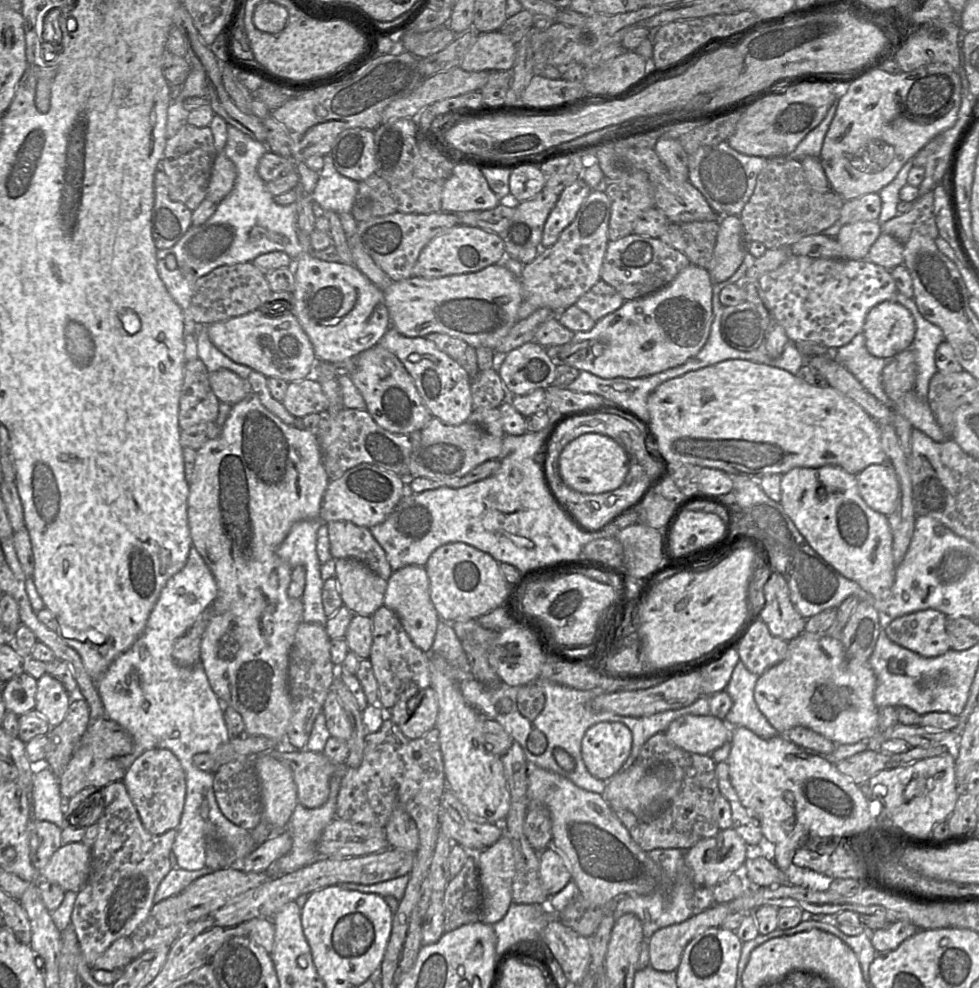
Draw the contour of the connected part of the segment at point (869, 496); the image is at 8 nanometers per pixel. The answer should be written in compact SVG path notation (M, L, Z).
M872 464L856 475L858 492L874 511L889 516L896 507L900 485L887 464Z

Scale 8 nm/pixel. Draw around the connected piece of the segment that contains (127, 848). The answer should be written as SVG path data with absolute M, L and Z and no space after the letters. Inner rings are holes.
M123 781L104 787L104 798L98 835L91 847L90 874L71 916L82 954L92 969L114 941L130 937L147 919L160 882L173 868L170 855L174 855L172 847L177 836L177 829L153 835L144 828Z

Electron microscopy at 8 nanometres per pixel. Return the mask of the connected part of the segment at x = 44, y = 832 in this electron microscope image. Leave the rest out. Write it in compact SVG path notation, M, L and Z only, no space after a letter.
M33 821L33 828L38 836L39 845L35 853L32 853L31 863L39 872L47 865L52 855L63 846L62 829L49 821Z

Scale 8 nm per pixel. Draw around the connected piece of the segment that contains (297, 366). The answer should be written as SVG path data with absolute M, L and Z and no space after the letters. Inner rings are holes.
M257 309L208 324L207 333L211 342L227 357L266 378L277 377L290 383L308 378L315 372L313 346L293 313L270 317Z

